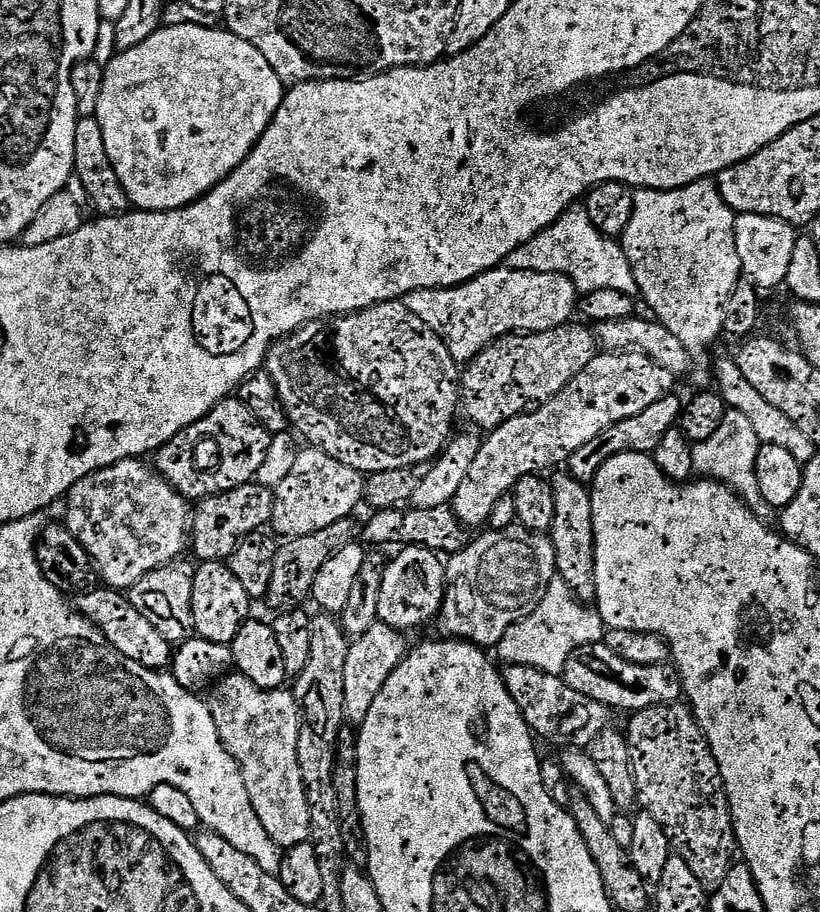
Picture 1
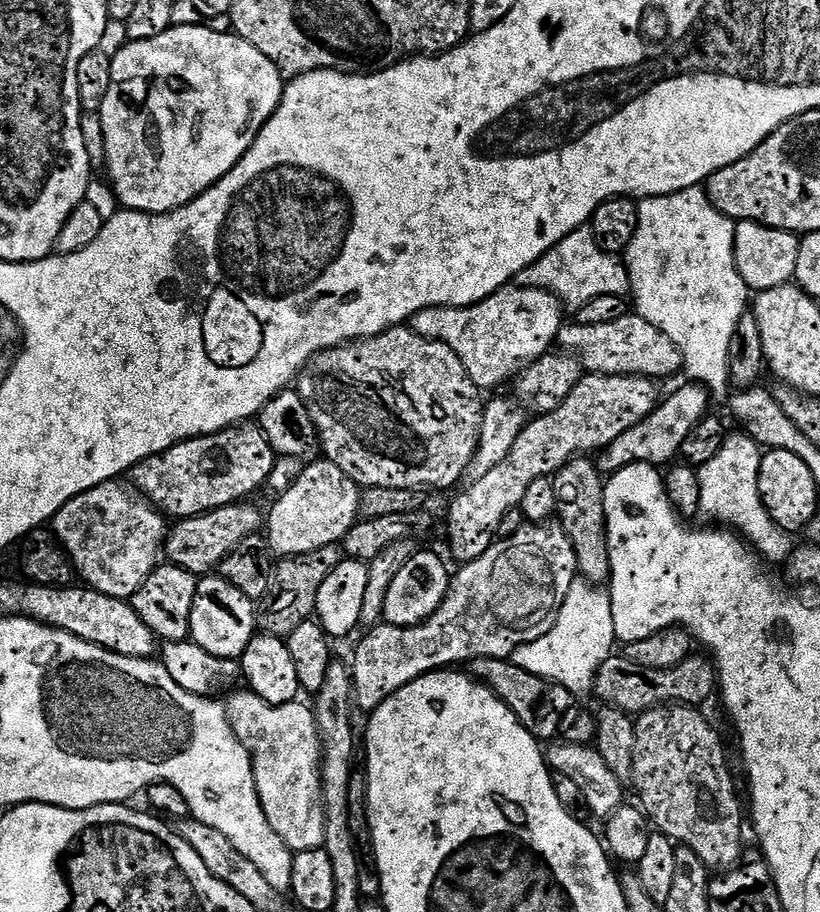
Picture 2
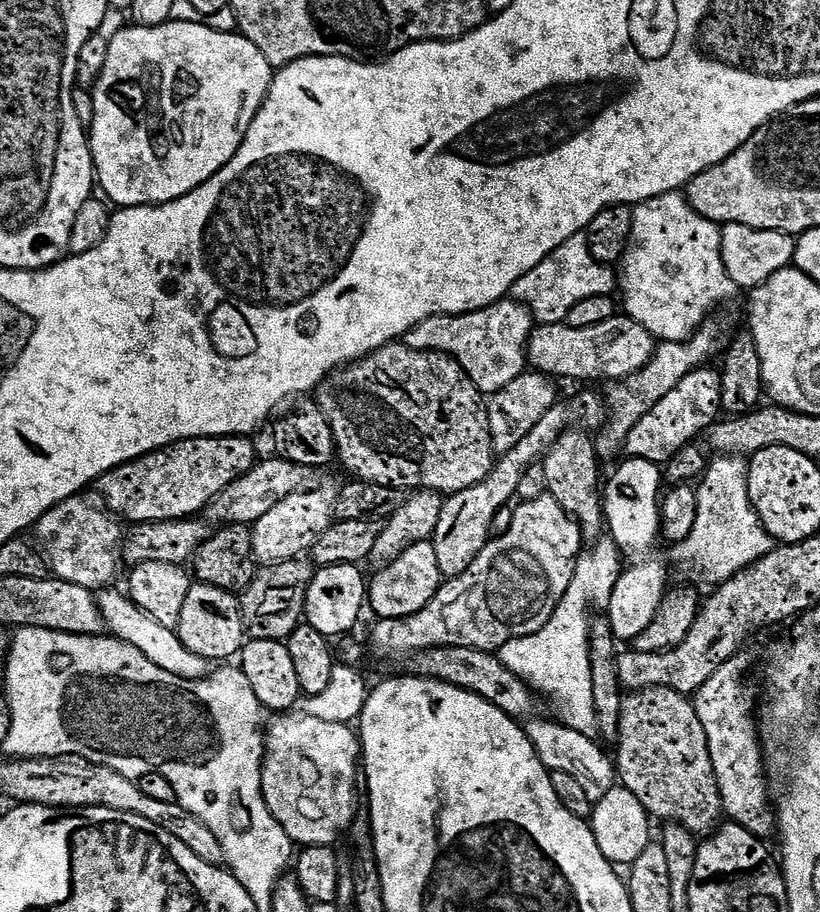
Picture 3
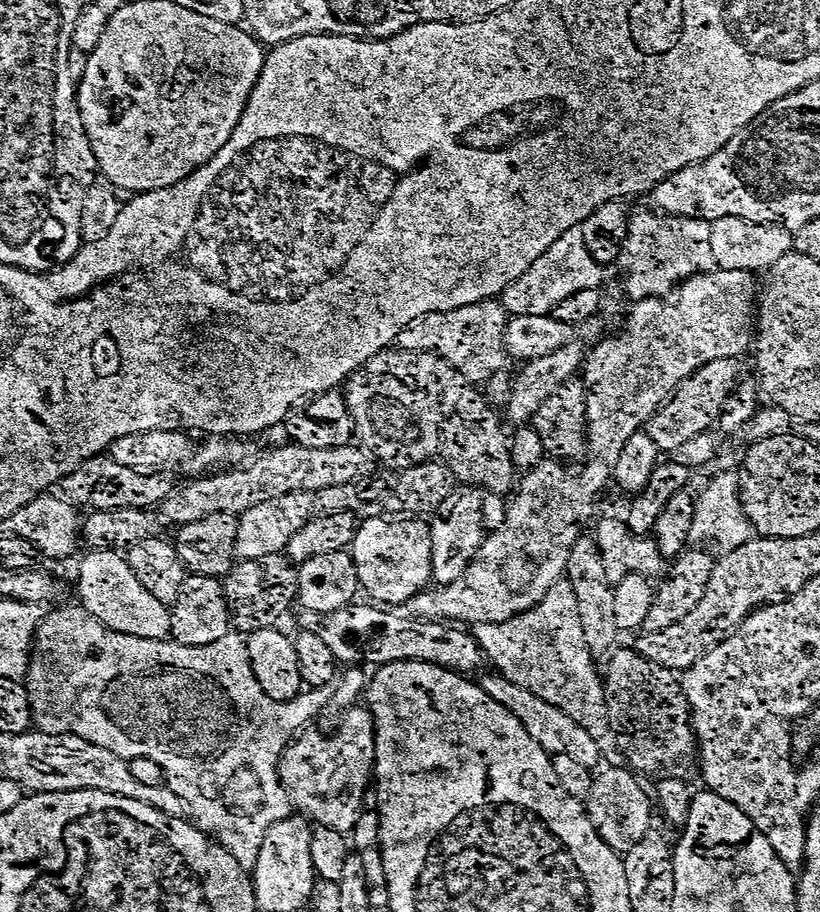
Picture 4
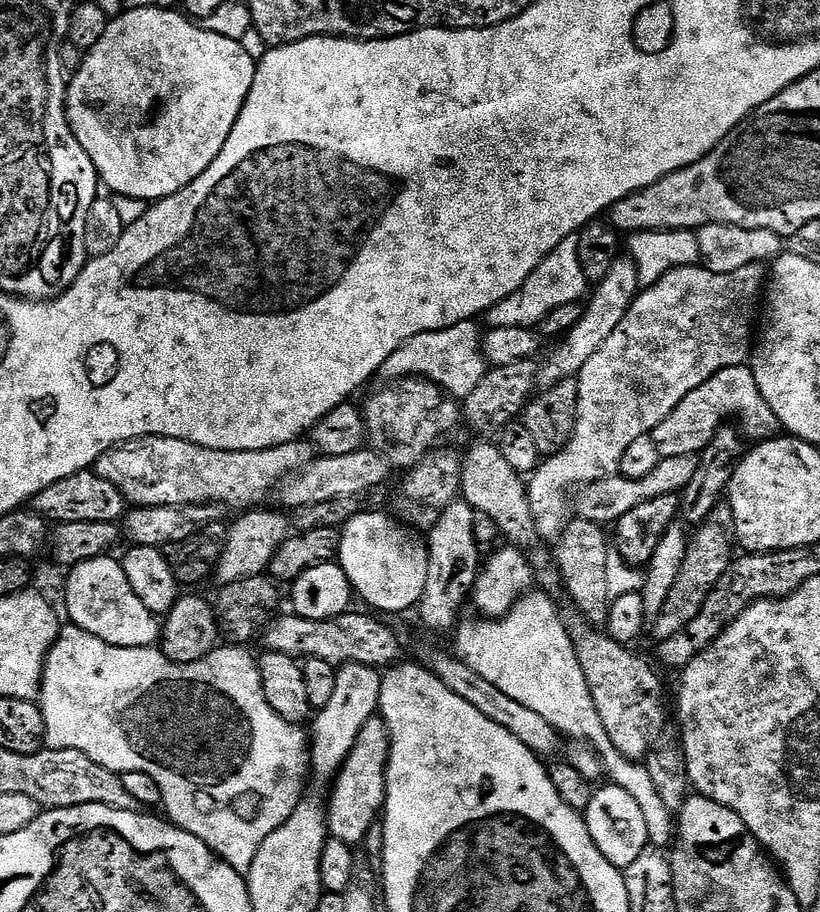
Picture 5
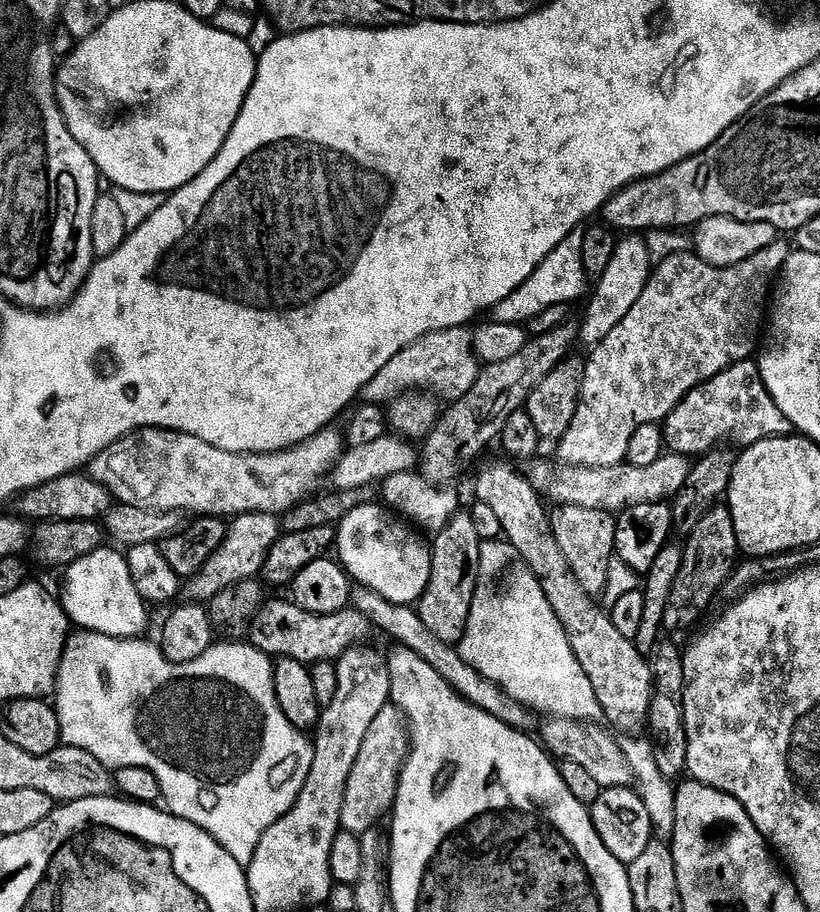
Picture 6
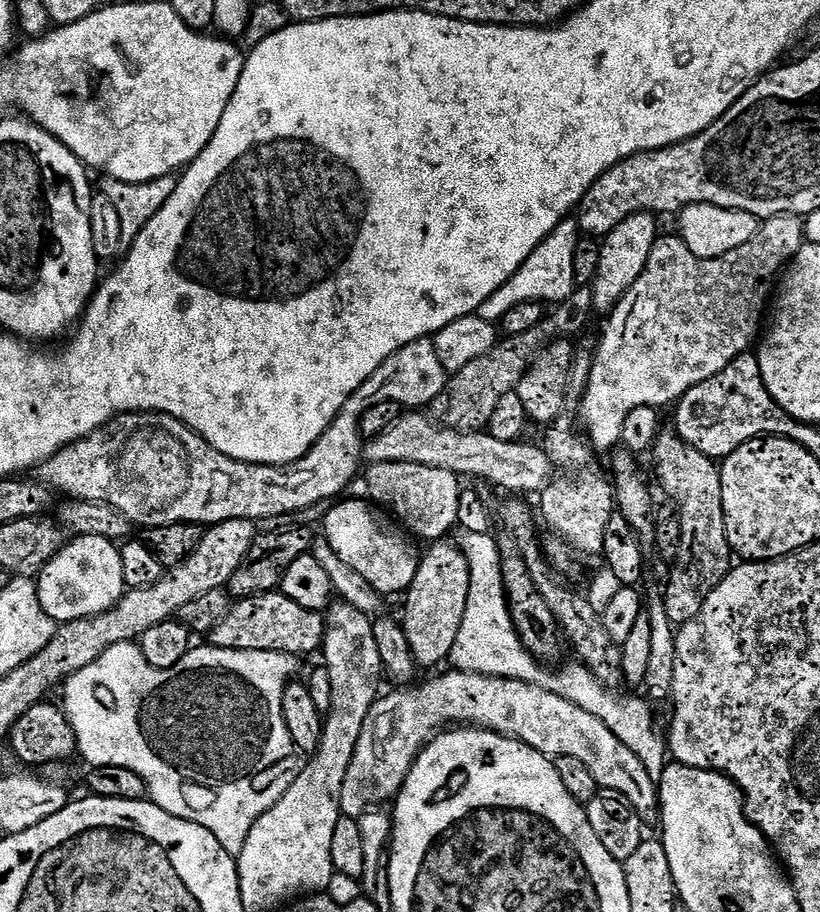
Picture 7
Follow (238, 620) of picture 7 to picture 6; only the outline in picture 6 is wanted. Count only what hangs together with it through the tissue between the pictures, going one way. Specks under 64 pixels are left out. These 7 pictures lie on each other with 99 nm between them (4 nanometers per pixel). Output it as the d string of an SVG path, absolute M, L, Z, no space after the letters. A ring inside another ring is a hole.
M269 599L252 619L250 643L252 647L273 658L297 660L309 666L319 660L335 662L349 648L359 645L363 641L360 639L370 632L368 619L358 614L351 606L342 612L319 616L302 610L291 599L271 600Z

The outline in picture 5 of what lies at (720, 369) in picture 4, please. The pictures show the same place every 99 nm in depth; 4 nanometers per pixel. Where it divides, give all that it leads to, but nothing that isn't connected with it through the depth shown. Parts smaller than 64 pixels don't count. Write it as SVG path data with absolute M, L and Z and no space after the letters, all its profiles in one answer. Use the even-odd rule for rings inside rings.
M739 364L726 370L718 370L698 390L690 390L682 402L651 432L654 446L661 457L678 458L678 454L700 454L708 447L719 428L731 418L737 416L744 423L744 428L753 436L753 441L773 439L774 434L781 431L780 419L772 413L766 398L762 398L762 390L758 390L758 382L754 378L751 367Z

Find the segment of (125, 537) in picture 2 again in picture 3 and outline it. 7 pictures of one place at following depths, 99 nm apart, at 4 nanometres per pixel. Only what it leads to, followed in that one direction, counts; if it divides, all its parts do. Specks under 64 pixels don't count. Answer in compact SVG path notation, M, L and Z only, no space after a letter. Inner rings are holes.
M84 494L74 495L42 514L40 521L34 525L35 539L48 553L52 561L51 575L55 579L74 582L74 586L103 590L117 583L115 580L122 569L126 532L120 529L121 521L107 508L86 497Z

